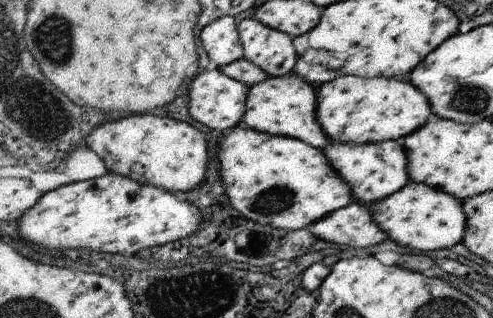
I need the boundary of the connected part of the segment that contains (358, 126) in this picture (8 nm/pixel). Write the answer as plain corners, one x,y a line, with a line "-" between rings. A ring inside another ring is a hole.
338,76
316,89
319,124
332,143
373,144
399,140
423,127
430,115
428,97
406,80

